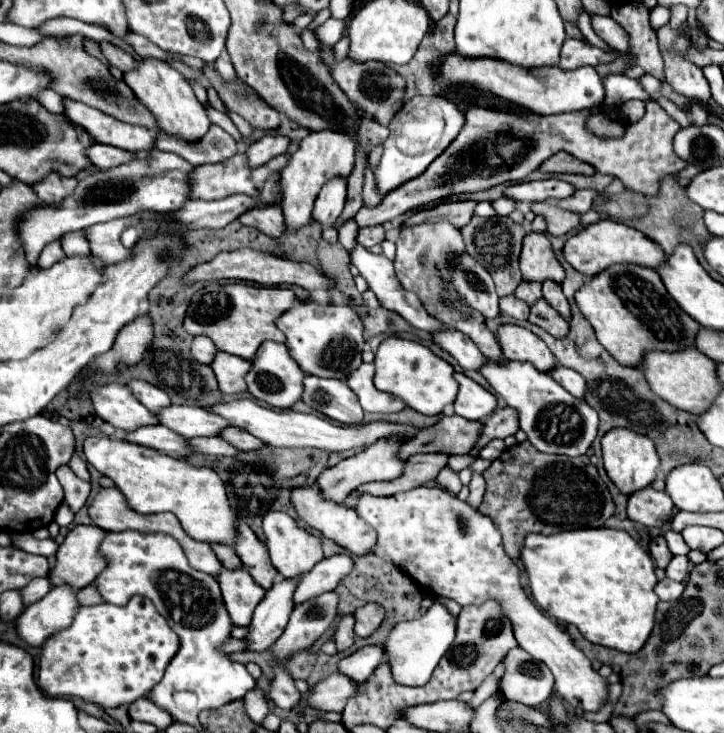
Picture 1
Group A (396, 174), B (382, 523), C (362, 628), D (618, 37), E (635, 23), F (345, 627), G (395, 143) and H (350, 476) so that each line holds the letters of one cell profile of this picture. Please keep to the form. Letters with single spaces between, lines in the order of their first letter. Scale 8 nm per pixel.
A G
B
C
D
E
F
H

